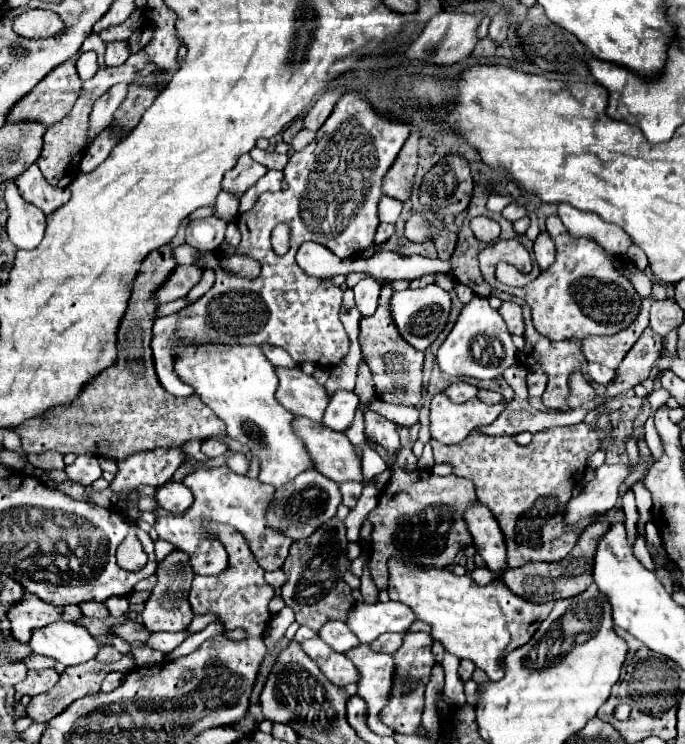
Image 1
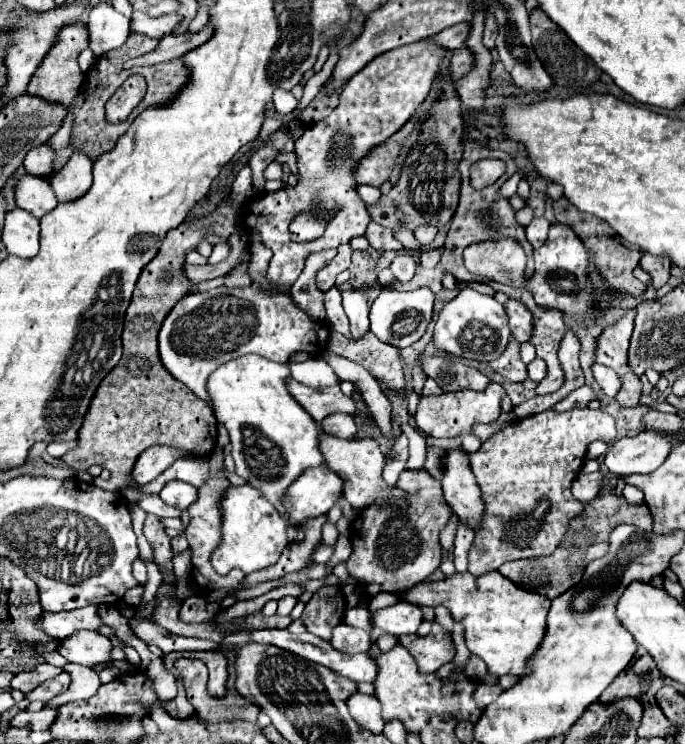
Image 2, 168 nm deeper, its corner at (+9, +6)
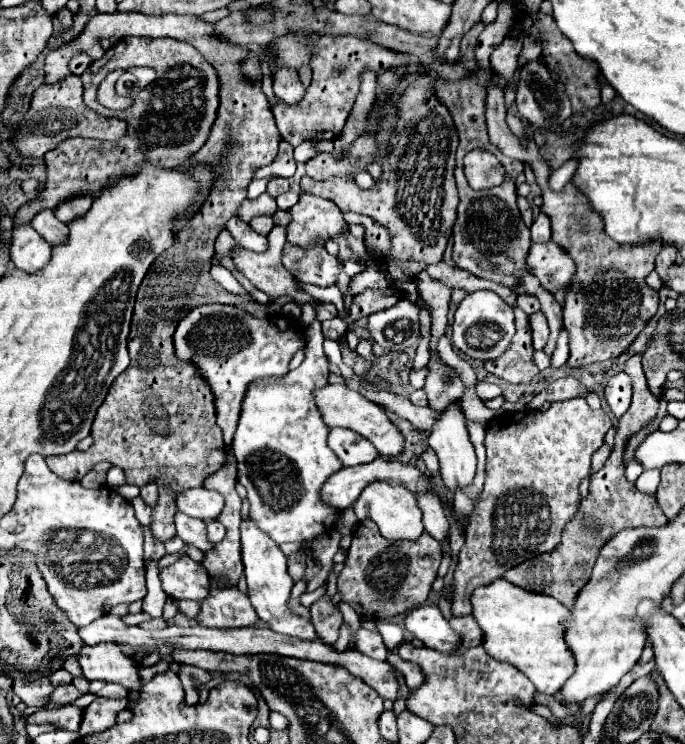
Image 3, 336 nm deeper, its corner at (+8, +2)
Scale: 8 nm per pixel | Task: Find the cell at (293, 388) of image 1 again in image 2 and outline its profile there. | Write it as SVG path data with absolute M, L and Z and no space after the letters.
M289 380L289 392L295 396L295 400L317 420L321 422L329 414L345 412L355 416L357 406L351 396L345 396L339 386L331 388L307 388L305 384L299 384L297 380Z

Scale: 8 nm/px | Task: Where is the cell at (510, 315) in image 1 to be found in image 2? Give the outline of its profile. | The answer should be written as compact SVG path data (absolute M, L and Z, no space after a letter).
M509 300L505 304L505 308L507 308L507 314L509 314L509 324L511 324L513 336L519 342L527 342L533 334L533 314L519 300Z

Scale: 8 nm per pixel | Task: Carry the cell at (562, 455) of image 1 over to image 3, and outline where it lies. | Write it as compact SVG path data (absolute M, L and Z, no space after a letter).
M584 398L554 402L544 412L502 412L490 420L484 440L488 454L488 478L470 518L466 542L458 554L458 566L454 572L456 596L452 602L452 614L456 618L468 616L472 612L470 594L476 586L490 584L492 580L502 578L502 574L512 566L518 566L528 558L552 552L556 544L560 544L564 526L572 520L580 506L580 480L590 472L590 458L602 446L604 434L610 428L610 416L604 410L592 410Z

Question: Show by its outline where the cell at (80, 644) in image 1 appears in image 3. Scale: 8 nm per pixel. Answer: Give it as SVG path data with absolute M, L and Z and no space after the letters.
M84 644L78 654L82 676L88 680L118 682L128 690L142 688L134 662L120 652L118 644Z

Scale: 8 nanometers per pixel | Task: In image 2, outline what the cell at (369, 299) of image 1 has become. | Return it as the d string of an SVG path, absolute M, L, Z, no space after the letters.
M359 288L351 292L343 292L343 308L349 316L353 340L363 338L369 332L369 304L365 290Z

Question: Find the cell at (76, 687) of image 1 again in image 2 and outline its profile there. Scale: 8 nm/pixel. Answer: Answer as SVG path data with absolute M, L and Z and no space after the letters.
M63 672L63 674L55 676L55 678L51 678L51 680L43 682L41 686L37 686L37 688L35 688L31 694L27 694L25 698L31 700L31 702L35 702L35 700L51 700L51 698L59 696L61 692L65 692L65 690L69 688L69 680L71 680L69 674Z

